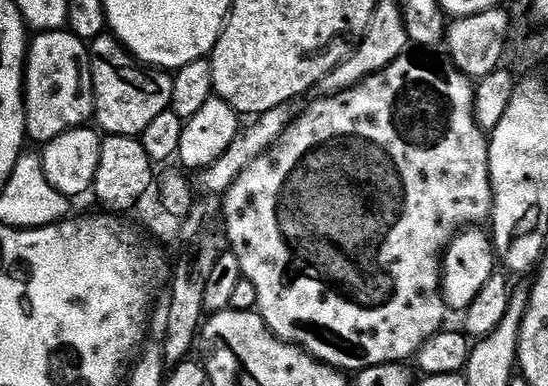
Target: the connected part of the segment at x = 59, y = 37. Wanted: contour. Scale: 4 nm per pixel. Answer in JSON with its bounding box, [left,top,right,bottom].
[24,29,96,145]

